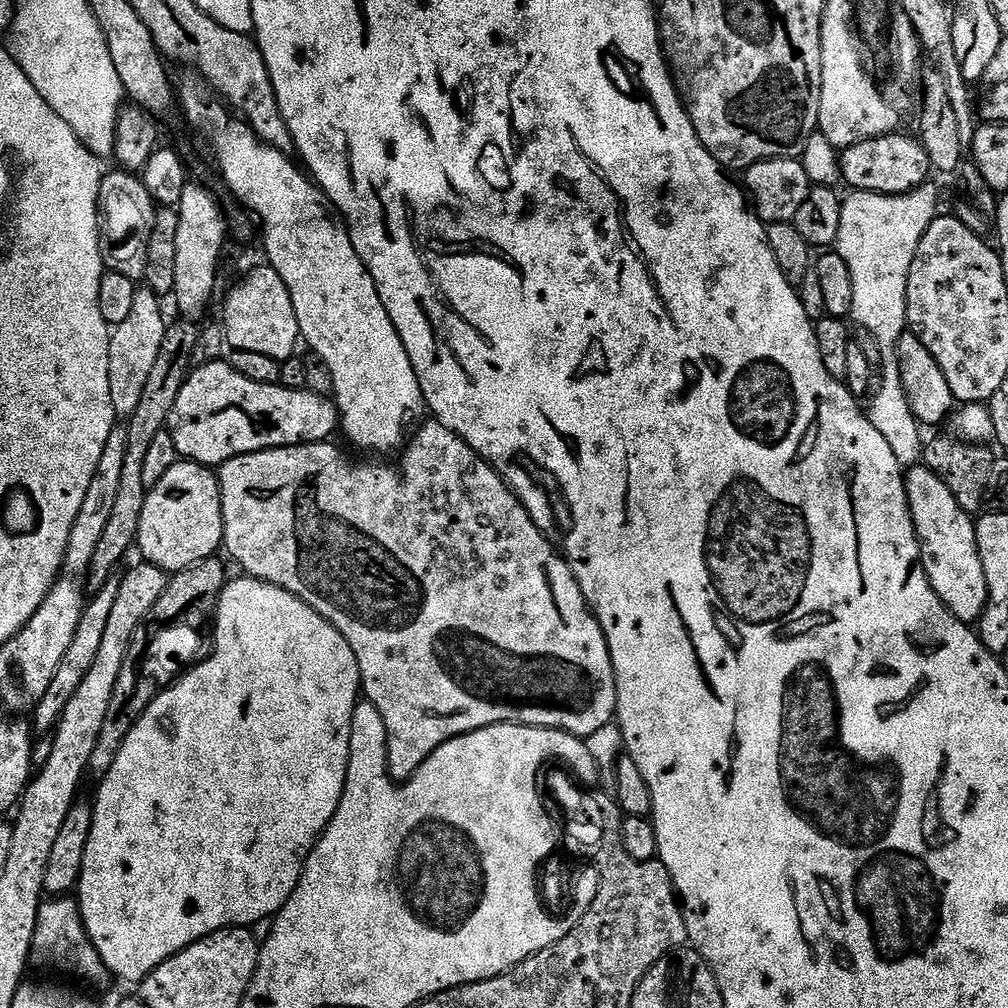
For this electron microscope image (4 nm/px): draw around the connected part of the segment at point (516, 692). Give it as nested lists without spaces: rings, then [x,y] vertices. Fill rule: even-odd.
[[[434,418],[429,419],[429,424],[423,424],[421,423],[415,429],[415,432],[417,431],[416,437],[414,437],[414,432],[411,439],[407,441],[406,447],[403,449],[403,452],[405,451],[404,457],[401,458],[400,465],[397,468],[392,464],[355,464],[342,449],[335,448],[332,442],[295,444],[289,448],[267,448],[261,452],[251,452],[245,456],[235,456],[232,460],[219,465],[218,468],[220,497],[222,498],[222,522],[224,523],[223,547],[226,552],[228,548],[227,555],[231,559],[240,562],[249,577],[265,580],[267,584],[285,588],[290,594],[294,594],[302,602],[306,602],[306,606],[310,606],[318,614],[322,614],[322,618],[326,618],[332,623],[346,638],[346,642],[350,642],[350,650],[354,650],[354,658],[358,658],[360,687],[363,695],[366,697],[367,703],[374,705],[378,710],[378,714],[382,714],[382,722],[386,722],[386,730],[388,731],[388,776],[399,785],[406,783],[419,770],[422,762],[426,762],[426,758],[430,758],[430,754],[434,754],[434,750],[438,750],[438,746],[442,746],[448,740],[465,736],[467,732],[482,730],[491,724],[521,724],[531,728],[549,728],[550,730],[565,732],[571,736],[587,738],[594,734],[596,730],[601,730],[607,724],[613,723],[616,715],[616,683],[614,682],[614,666],[610,662],[608,639],[606,634],[602,634],[602,626],[592,615],[592,610],[589,608],[586,598],[576,581],[576,575],[572,573],[570,566],[560,555],[556,545],[546,539],[542,534],[542,530],[538,530],[538,526],[534,526],[526,506],[522,506],[522,502],[512,493],[512,489],[509,488],[507,482],[471,446],[466,442],[462,442],[462,438],[458,438],[458,434],[454,434]]]

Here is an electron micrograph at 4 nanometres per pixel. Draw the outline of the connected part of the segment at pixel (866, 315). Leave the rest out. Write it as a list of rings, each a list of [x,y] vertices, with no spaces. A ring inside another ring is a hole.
[[[925,186],[897,196],[857,191],[853,191],[851,195],[849,200],[847,197],[842,203],[842,226],[838,226],[838,238],[834,251],[842,258],[842,262],[846,262],[847,268],[850,269],[850,278],[854,278],[854,306],[851,319],[857,320],[872,335],[872,340],[877,344],[875,347],[878,349],[878,383],[871,393],[872,405],[867,405],[866,415],[868,421],[874,426],[874,430],[878,430],[878,434],[886,438],[890,451],[894,453],[894,458],[898,458],[901,469],[907,470],[921,463],[926,440],[925,437],[920,437],[922,426],[914,418],[914,410],[902,386],[900,363],[896,357],[896,343],[900,341],[902,334],[908,328],[906,290],[910,278],[910,266],[914,262],[914,254],[918,254],[918,242],[922,242],[926,230],[938,215],[936,192],[932,186]]]

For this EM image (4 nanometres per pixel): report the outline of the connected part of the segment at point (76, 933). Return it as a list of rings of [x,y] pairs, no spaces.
[[[68,896],[48,898],[41,903],[34,926],[30,960],[33,965],[37,964],[48,972],[73,976],[84,984],[104,984],[110,980],[108,968],[102,962],[94,942],[90,942],[86,934],[79,903]]]

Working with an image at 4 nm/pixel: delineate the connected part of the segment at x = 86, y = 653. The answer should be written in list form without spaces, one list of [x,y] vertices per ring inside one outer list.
[[[111,576],[106,582],[106,586],[102,586],[102,590],[91,593],[90,599],[85,603],[82,618],[78,618],[78,630],[74,630],[74,642],[70,642],[70,650],[66,650],[66,658],[62,658],[62,666],[58,666],[58,674],[54,674],[46,694],[42,694],[42,698],[34,709],[34,715],[31,717],[31,719],[33,718],[33,720],[30,720],[31,727],[37,733],[51,733],[55,729],[56,723],[60,720],[60,715],[63,714],[67,704],[70,703],[70,698],[74,698],[78,686],[82,686],[82,678],[86,678],[90,666],[94,666],[94,657],[100,649],[110,613],[114,611],[114,602],[118,598],[119,585],[120,576]]]

